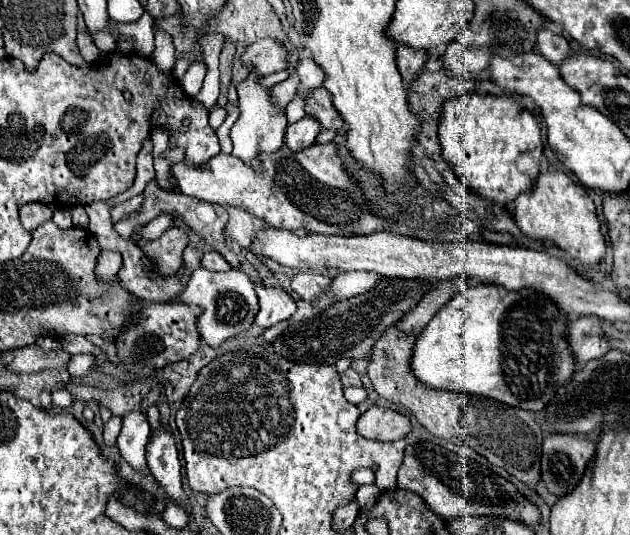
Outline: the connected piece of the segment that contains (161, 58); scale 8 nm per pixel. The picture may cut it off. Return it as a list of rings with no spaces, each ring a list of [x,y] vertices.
[[[156,30],[156,56],[152,56],[152,62],[158,66],[160,72],[170,74],[174,70],[174,44],[172,38],[168,34],[164,34],[162,30]]]

